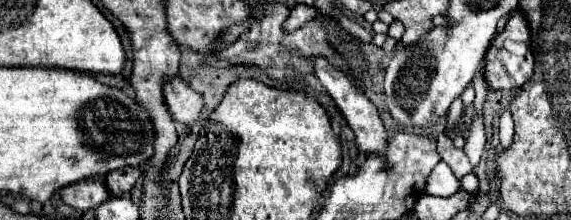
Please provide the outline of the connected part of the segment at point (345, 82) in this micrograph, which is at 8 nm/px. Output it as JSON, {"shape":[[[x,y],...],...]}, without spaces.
{"shape":[[[317,56],[315,58],[315,76],[319,78],[321,86],[331,94],[331,98],[337,102],[339,110],[343,112],[347,124],[353,128],[355,132],[355,140],[357,140],[357,146],[359,150],[363,150],[365,154],[371,154],[371,152],[377,152],[377,154],[383,154],[385,148],[387,148],[387,132],[381,124],[381,118],[377,114],[377,108],[371,104],[371,100],[351,82],[351,78],[341,72],[339,68],[335,68],[327,58],[323,56]]]}

